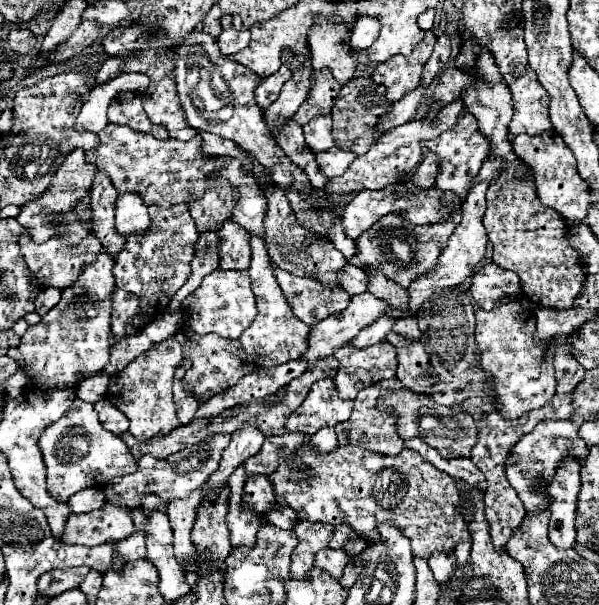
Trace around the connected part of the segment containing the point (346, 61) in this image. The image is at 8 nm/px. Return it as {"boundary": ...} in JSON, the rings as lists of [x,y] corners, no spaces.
{"boundary":[[[315,17],[309,33],[309,47],[313,55],[313,69],[331,69],[337,83],[347,85],[357,71],[357,51],[349,45],[351,31],[343,23]]]}

